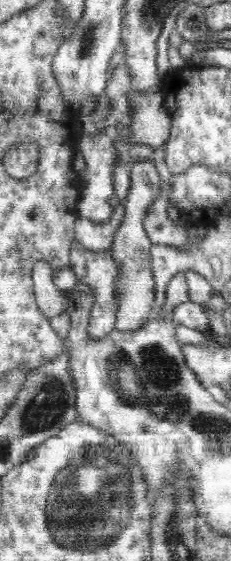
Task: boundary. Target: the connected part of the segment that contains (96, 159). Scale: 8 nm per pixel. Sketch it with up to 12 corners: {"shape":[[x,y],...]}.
{"shape":[[81,135],[86,184],[77,217],[113,217],[116,151],[109,135]]}

